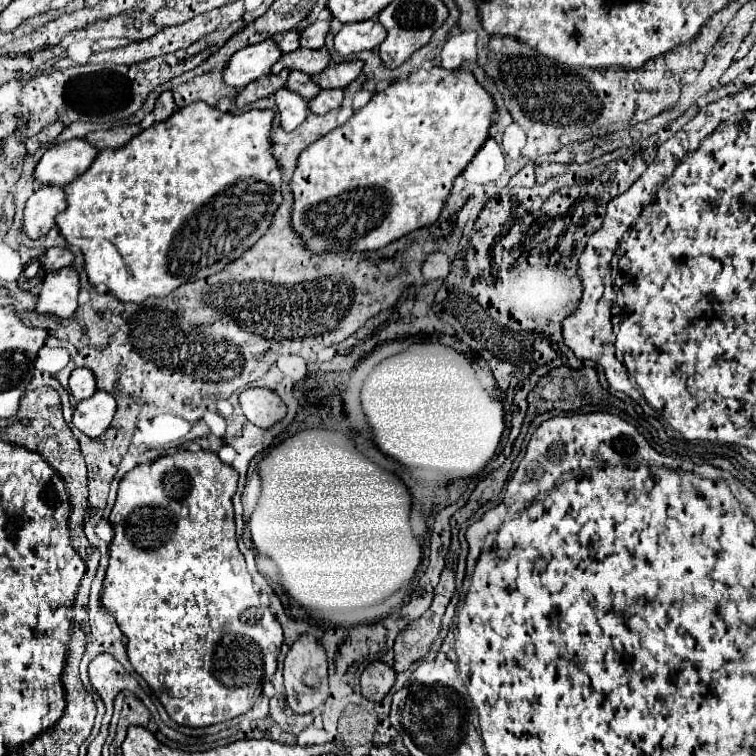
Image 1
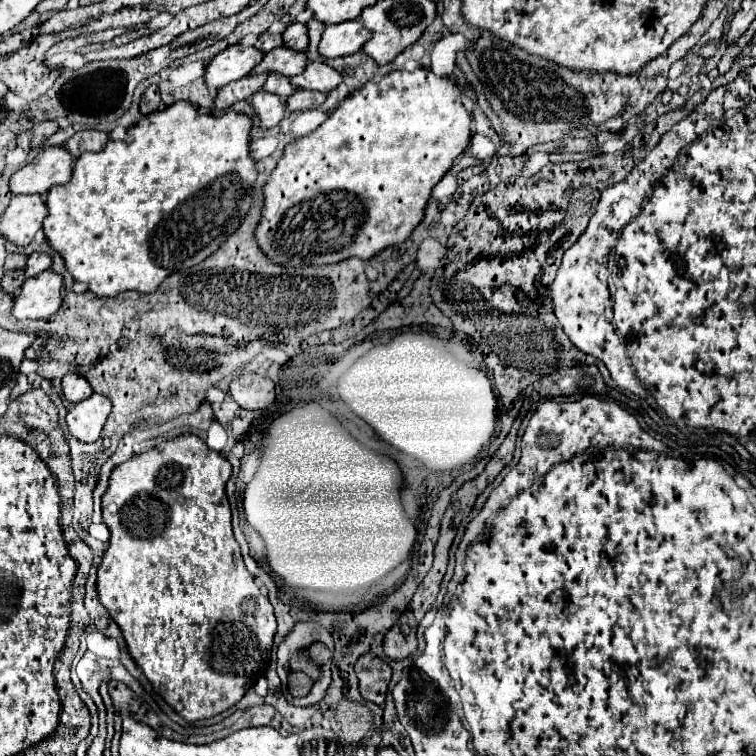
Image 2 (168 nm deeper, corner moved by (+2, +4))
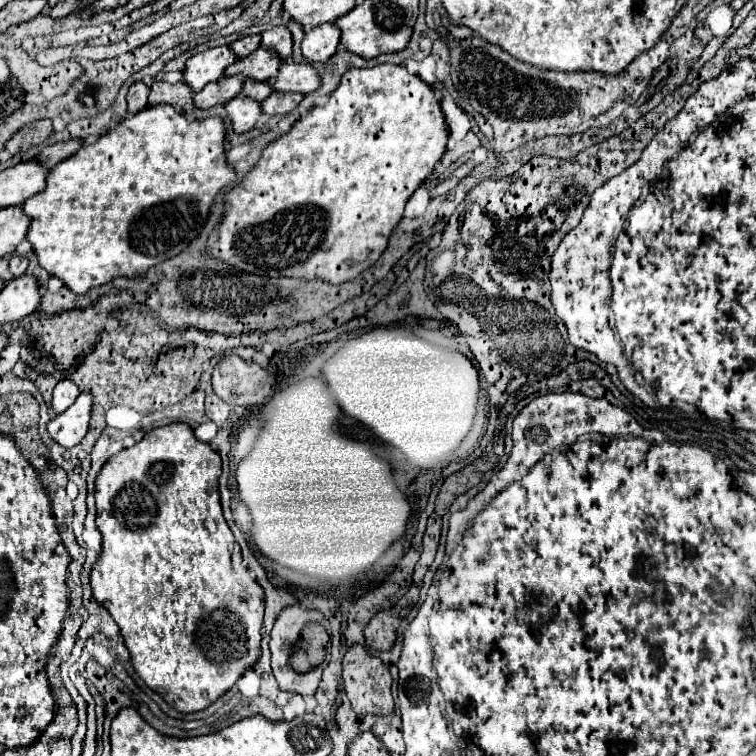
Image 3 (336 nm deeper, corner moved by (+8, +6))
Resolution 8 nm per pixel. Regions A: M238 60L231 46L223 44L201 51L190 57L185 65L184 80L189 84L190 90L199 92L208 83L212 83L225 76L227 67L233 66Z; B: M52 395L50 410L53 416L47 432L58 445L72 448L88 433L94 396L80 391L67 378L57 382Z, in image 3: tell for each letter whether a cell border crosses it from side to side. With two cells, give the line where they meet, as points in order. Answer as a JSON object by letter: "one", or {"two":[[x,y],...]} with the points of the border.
{"A":"one","B":{"two":[[81,391],[64,410],[53,414]]}}

